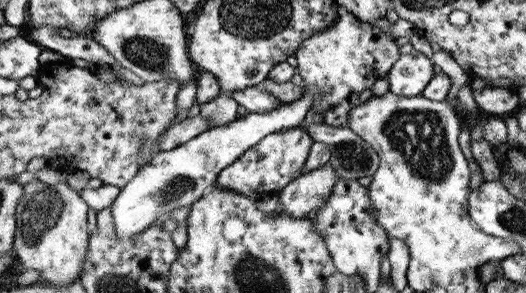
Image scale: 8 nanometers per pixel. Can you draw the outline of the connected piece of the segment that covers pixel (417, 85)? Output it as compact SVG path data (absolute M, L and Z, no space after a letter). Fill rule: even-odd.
M413 49L402 54L387 73L389 91L406 96L420 95L433 75L434 62Z

